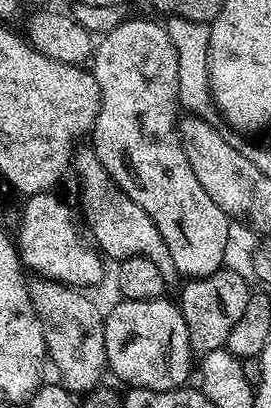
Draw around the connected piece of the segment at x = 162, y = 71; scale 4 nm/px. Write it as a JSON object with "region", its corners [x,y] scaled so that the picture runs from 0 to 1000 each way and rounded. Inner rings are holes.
{"region":[[[461,47],[428,71],[387,78],[384,86],[365,91],[332,140],[332,174],[369,223],[369,267],[354,279],[351,299],[339,301],[332,326],[332,360],[354,375],[362,397],[376,397],[376,407],[391,412],[391,426],[406,426],[406,436],[421,436],[428,453],[480,485],[494,485],[494,495],[509,495],[509,505],[524,505],[524,515],[539,515],[539,525],[554,525],[568,554],[583,554],[583,574],[598,574],[598,593],[613,593],[613,605],[627,610],[627,623],[642,632],[642,652],[668,679],[727,686],[790,672],[804,659],[827,654],[823,623],[834,610],[845,534],[779,490],[775,475],[760,475],[760,466],[745,466],[745,453],[731,449],[731,436],[716,436],[716,417],[701,417],[701,397],[686,397],[686,377],[672,368],[672,348],[657,321],[657,282],[649,284],[649,270],[657,272],[668,262],[657,221],[657,135],[646,132],[642,110],[616,83],[609,61],[590,54],[572,59],[561,49]]]}

